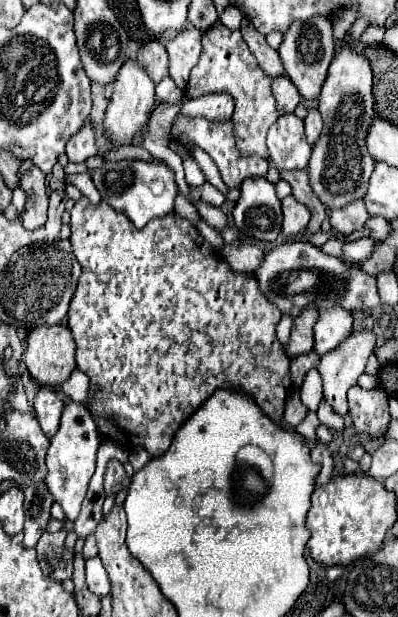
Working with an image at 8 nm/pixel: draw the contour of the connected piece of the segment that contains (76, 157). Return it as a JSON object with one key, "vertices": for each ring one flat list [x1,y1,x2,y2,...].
{"vertices":[[87,122,85,128,67,142,67,158,69,158,69,162,81,164,81,162,85,162,87,158,91,158,95,154,97,154,95,132,93,132,91,124]]}

